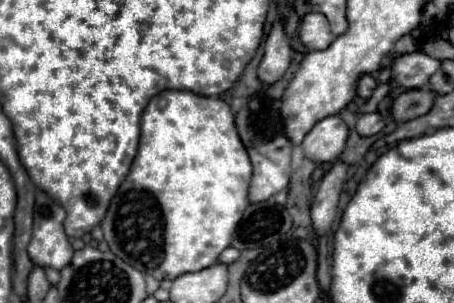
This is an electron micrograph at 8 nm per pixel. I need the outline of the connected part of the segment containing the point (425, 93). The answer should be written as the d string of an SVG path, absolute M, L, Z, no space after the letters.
M426 87L422 89L410 89L404 91L392 105L392 119L402 123L402 121L410 121L416 119L420 115L424 115L426 111L430 111L434 103L434 93Z

